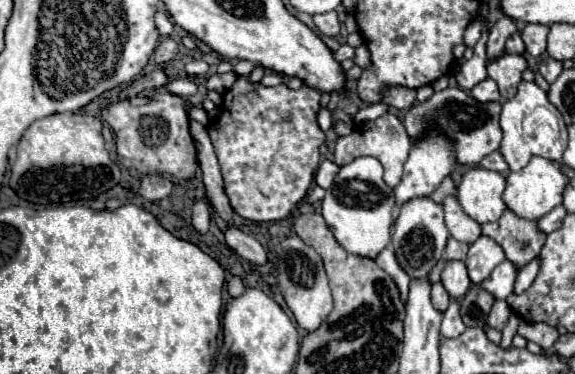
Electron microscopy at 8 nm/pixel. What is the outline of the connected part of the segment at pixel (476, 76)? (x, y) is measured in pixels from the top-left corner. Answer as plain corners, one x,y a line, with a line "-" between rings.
483,19
481,39
479,39
477,45
473,47
473,49
475,49
475,55
473,55
469,61
465,61
465,63
461,65
461,71
459,71
459,75
455,77
457,83
459,83
459,87
465,89
465,91
473,89
477,83
481,83
483,79
487,79
485,43
487,43
487,37
489,37
489,29
485,20
486,19

